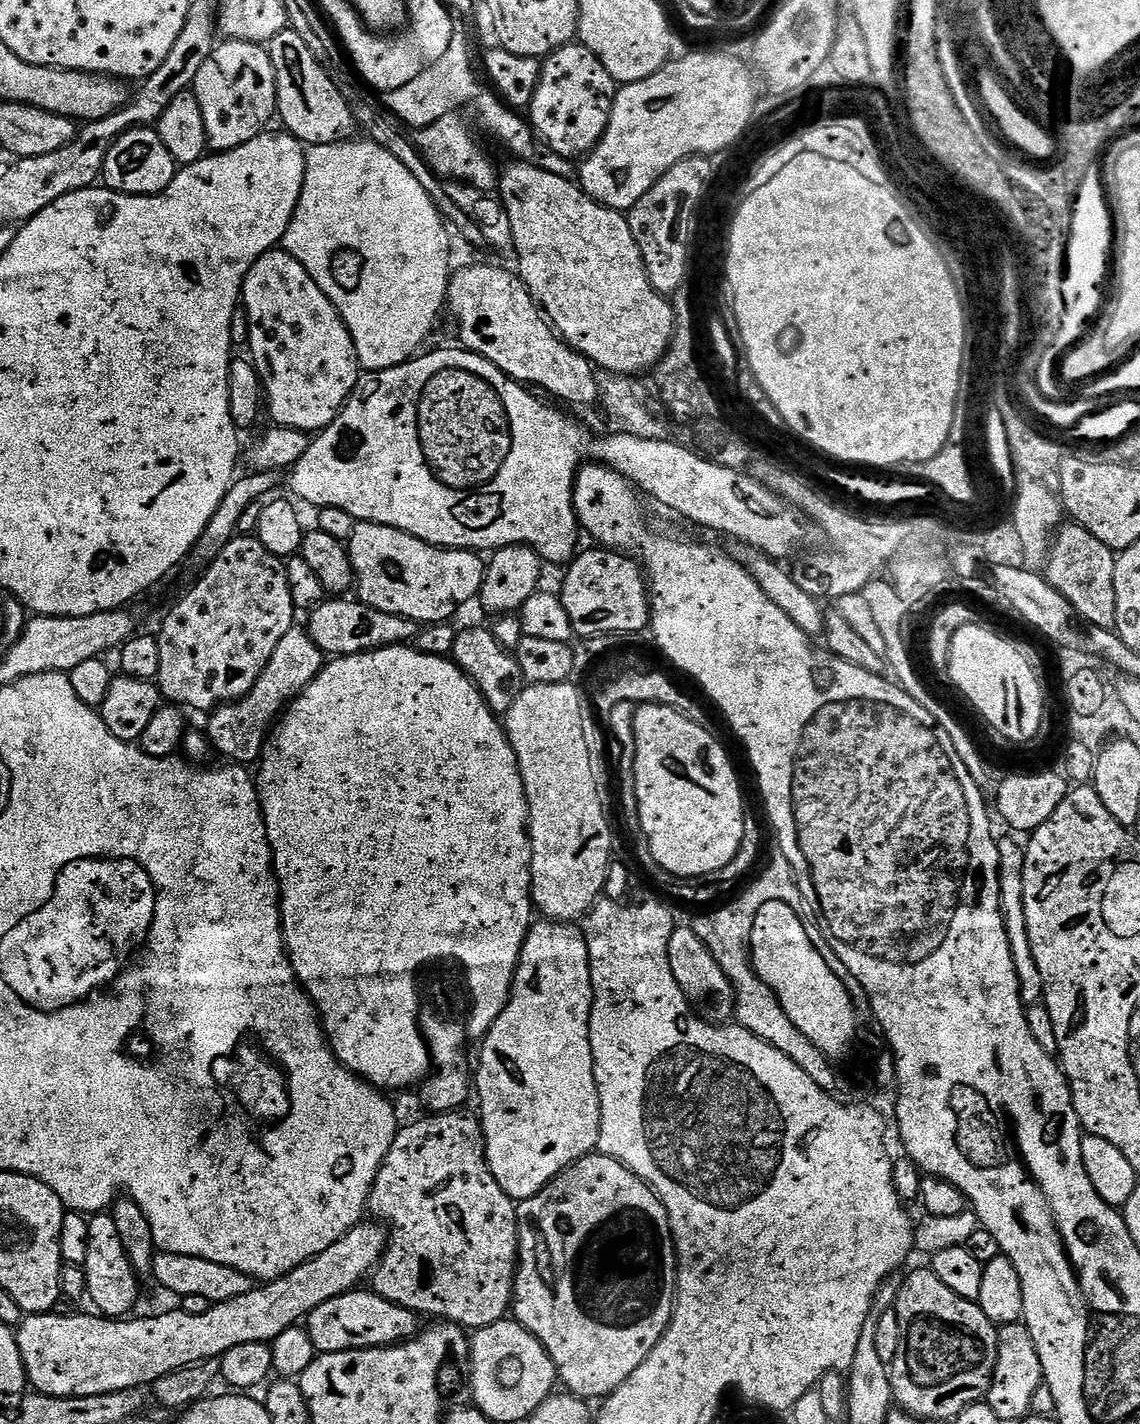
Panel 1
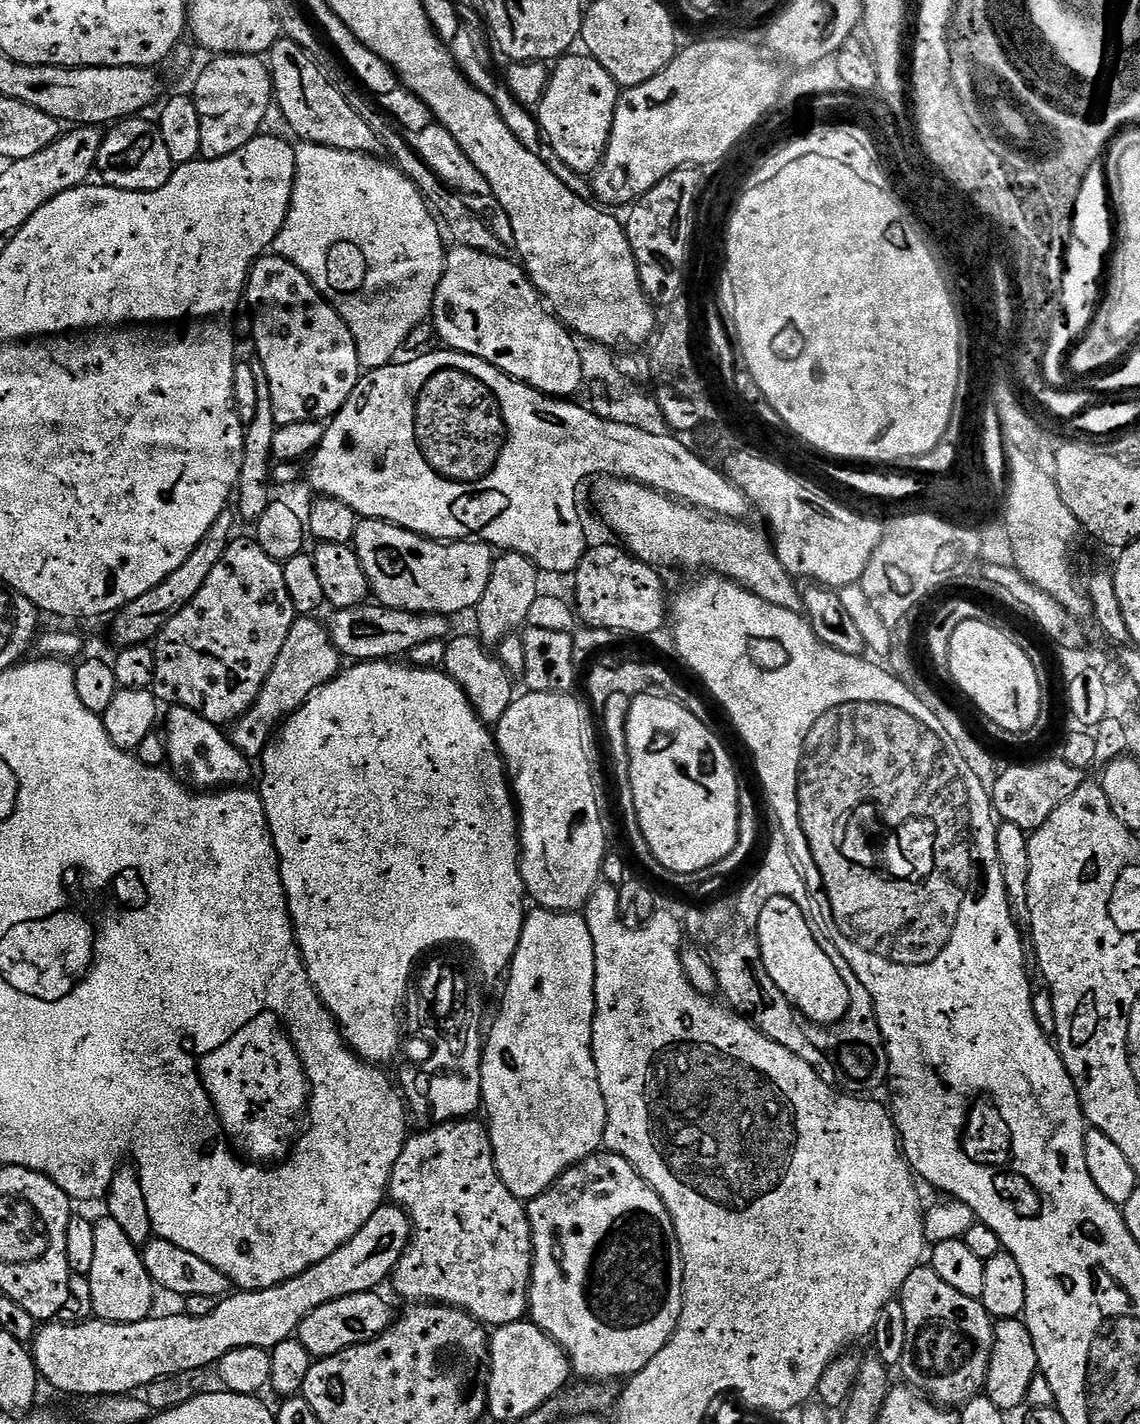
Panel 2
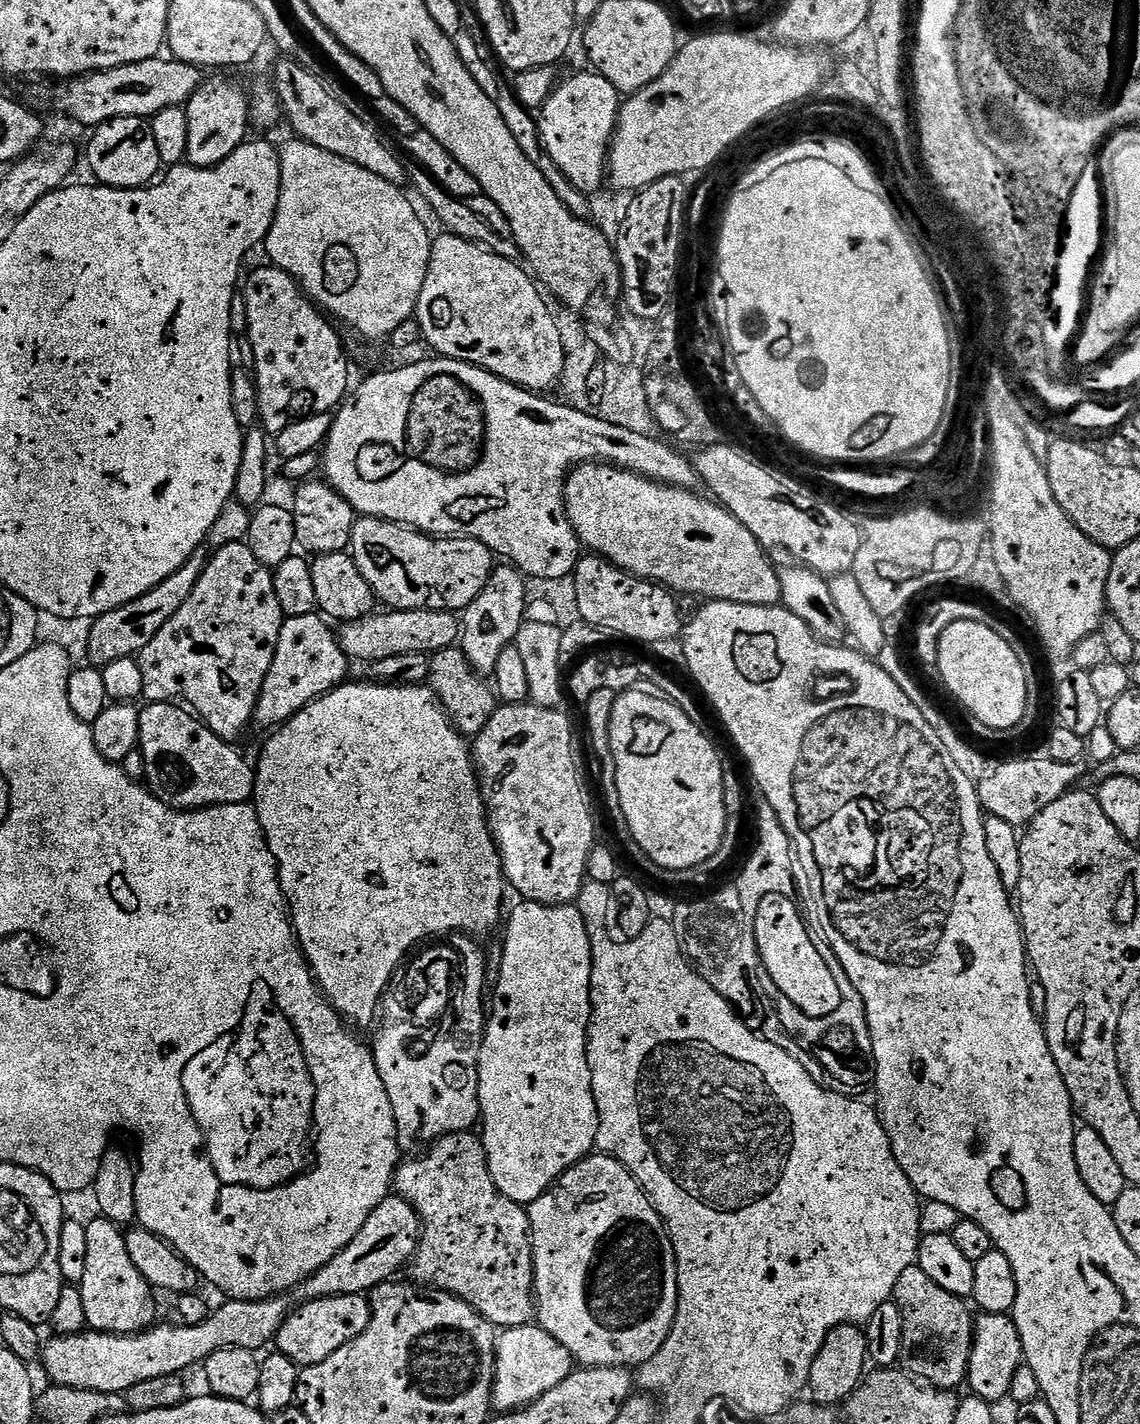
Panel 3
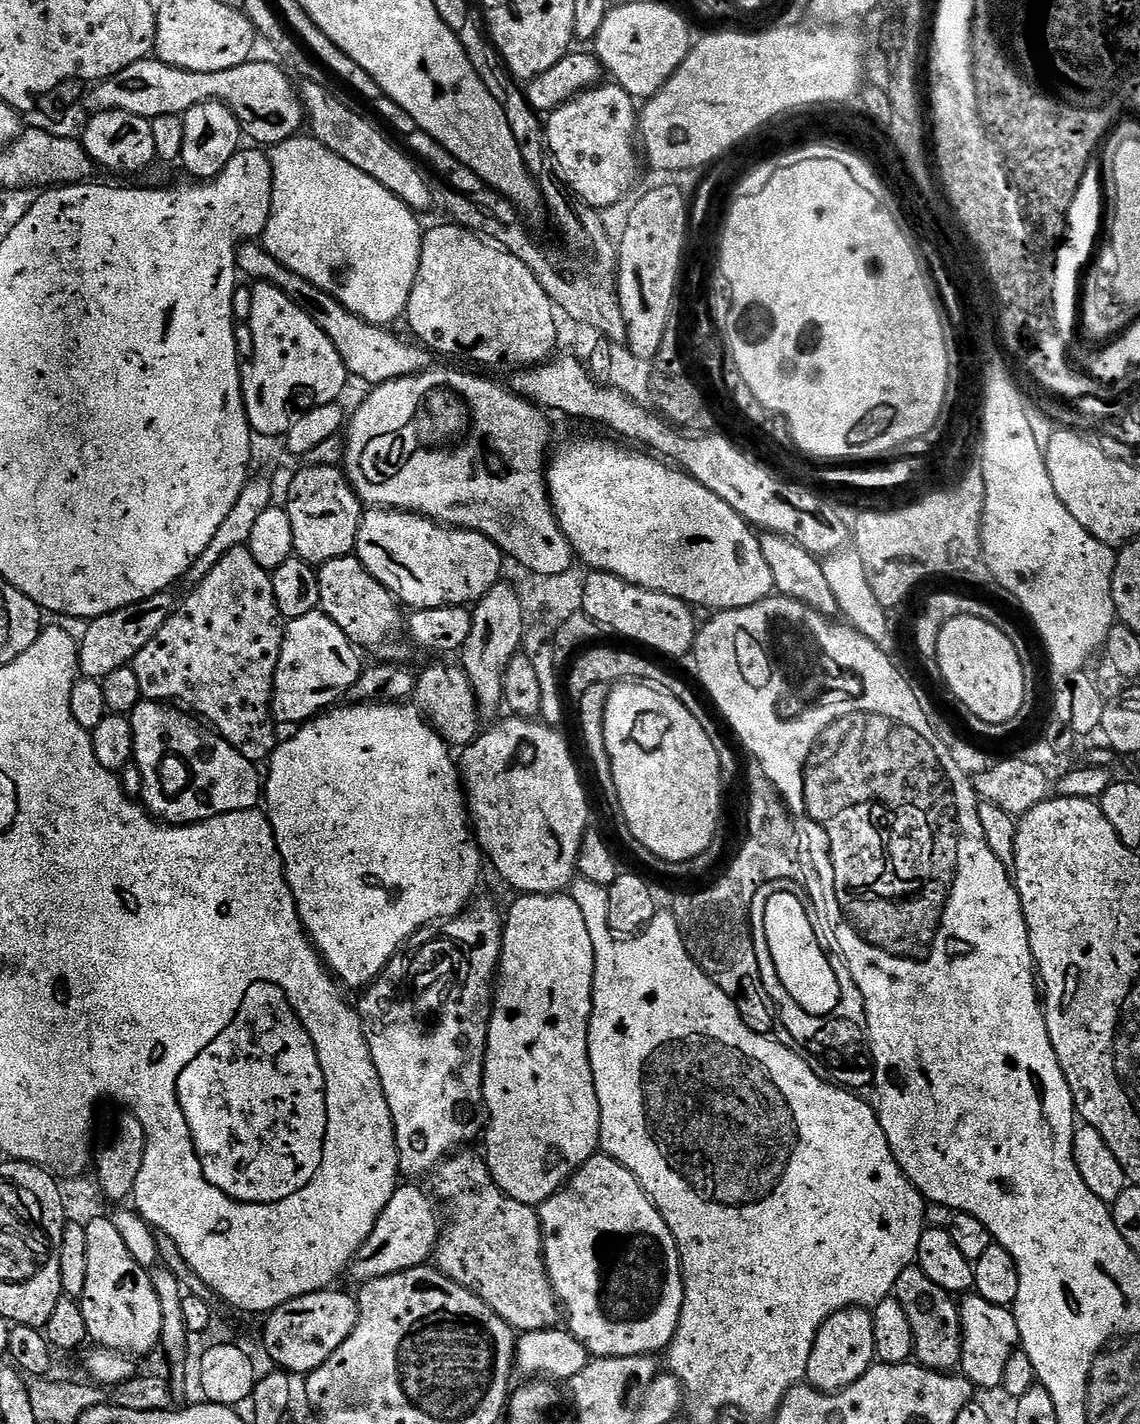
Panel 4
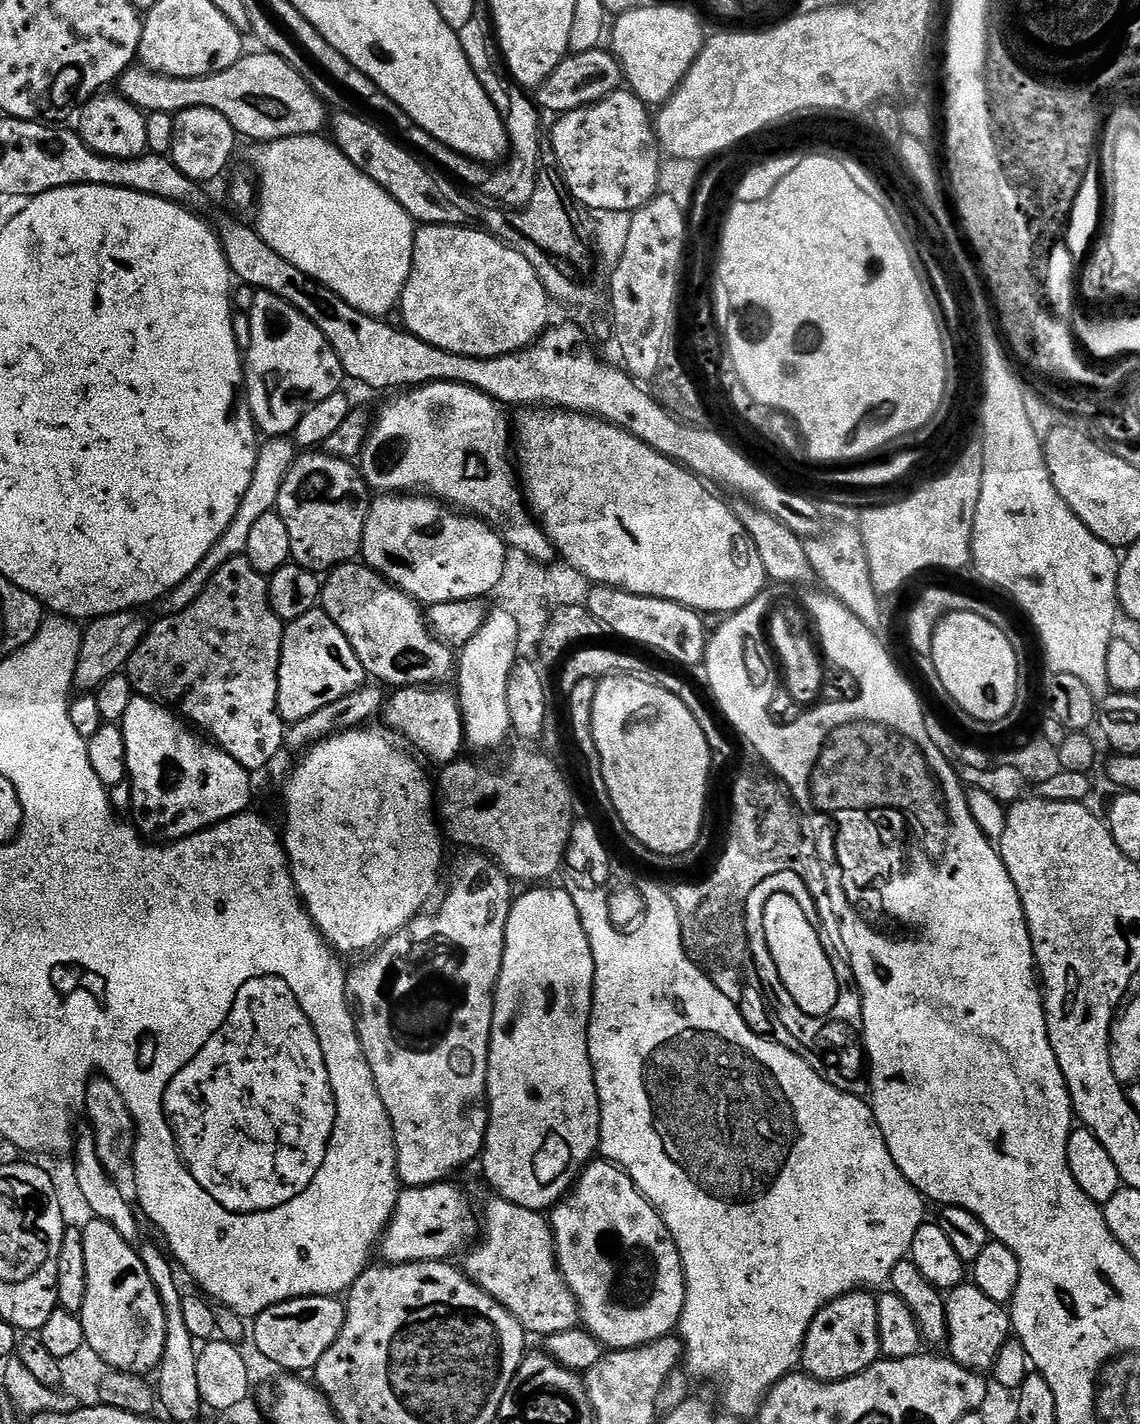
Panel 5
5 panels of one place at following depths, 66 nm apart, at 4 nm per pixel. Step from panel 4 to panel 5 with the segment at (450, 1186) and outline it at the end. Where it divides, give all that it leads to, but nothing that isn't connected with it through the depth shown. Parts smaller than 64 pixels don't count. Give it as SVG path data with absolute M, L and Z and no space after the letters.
M492 1198L484 1212L482 1208L482 1239L464 1258L463 1271L479 1288L486 1290L490 1298L510 1310L525 1333L532 1335L533 1332L547 1338L574 1330L581 1323L580 1307L560 1272L556 1239L552 1236L549 1217L544 1212Z

